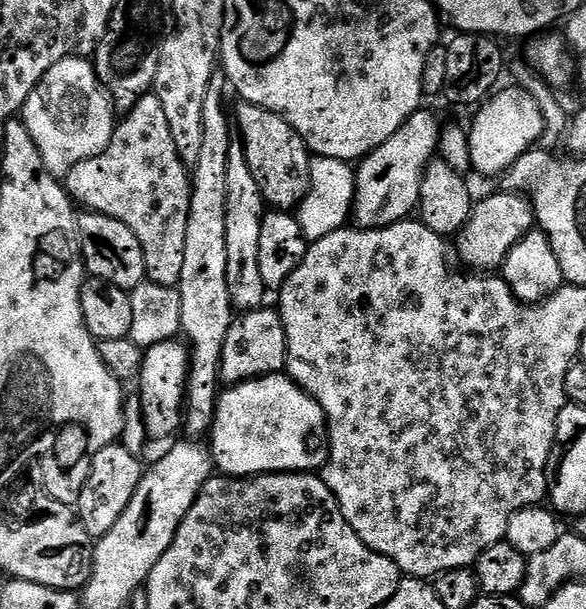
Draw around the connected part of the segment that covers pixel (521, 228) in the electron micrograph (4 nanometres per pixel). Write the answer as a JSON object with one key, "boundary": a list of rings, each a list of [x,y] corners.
{"boundary":[[[519,192],[494,193],[472,205],[469,220],[454,239],[459,249],[458,261],[475,272],[498,271],[512,248],[537,226],[535,205],[530,197]]]}

